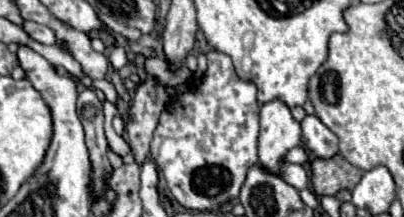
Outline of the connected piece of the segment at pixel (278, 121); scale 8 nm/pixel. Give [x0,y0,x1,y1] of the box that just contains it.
[259,100,301,174]

